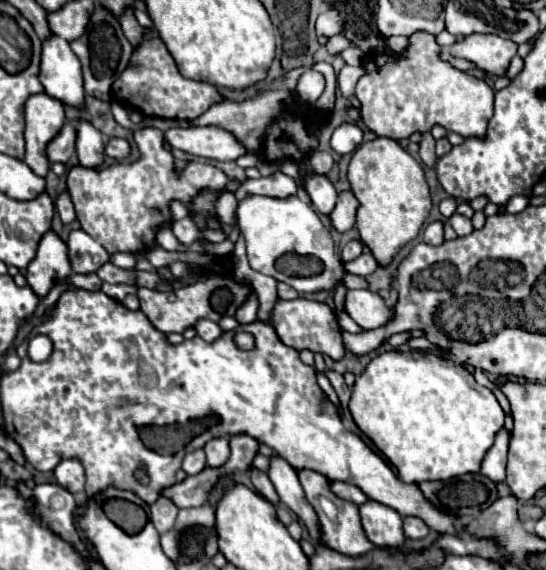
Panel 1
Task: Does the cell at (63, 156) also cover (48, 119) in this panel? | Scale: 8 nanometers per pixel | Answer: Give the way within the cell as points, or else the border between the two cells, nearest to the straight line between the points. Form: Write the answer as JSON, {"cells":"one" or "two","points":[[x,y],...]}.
{"cells":"two","points":[[50,165],[50,162],[46,159],[46,143],[49,143],[50,139],[53,139],[54,135],[58,134],[58,131],[61,130],[67,121]]}

